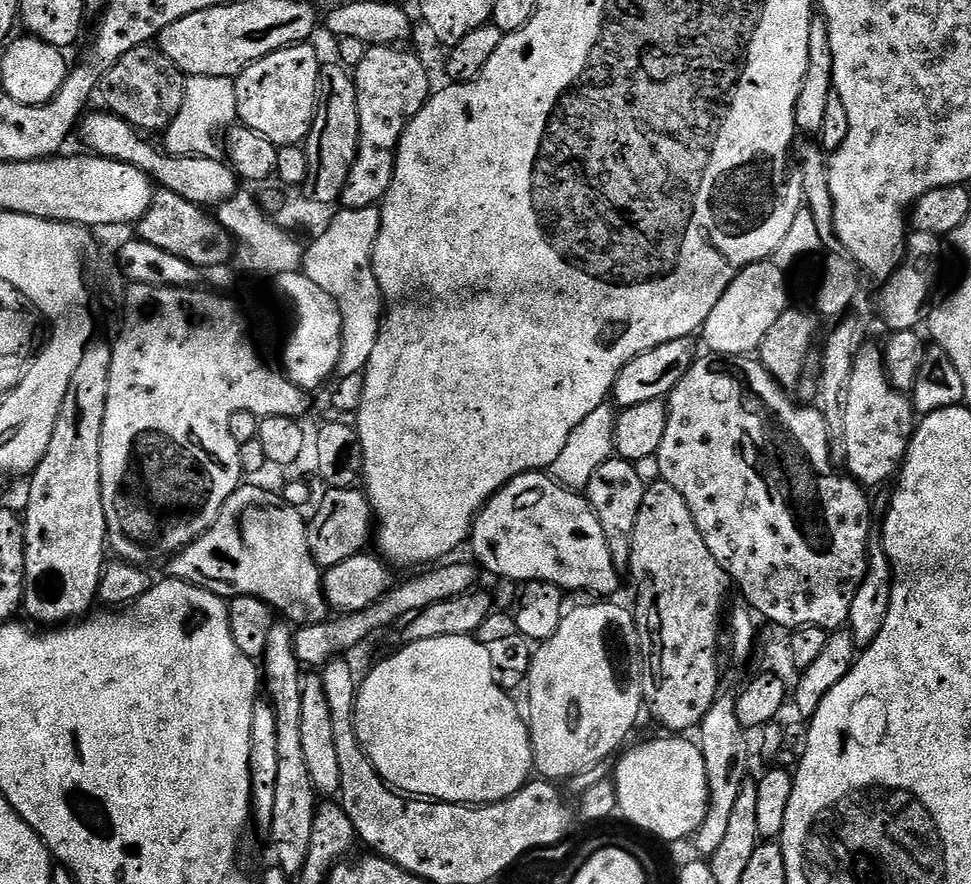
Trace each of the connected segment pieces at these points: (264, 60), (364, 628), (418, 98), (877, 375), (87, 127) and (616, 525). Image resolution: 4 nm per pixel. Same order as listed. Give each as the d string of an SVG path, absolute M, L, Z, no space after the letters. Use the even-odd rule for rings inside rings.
M311 43L291 44L289 48L280 48L276 52L258 58L254 63L247 64L236 81L236 115L239 123L245 124L250 130L262 134L262 138L270 138L280 148L291 144L303 145L308 138L308 131L316 113L316 95L318 94L318 74L322 57L312 49Z
M444 562L439 566L429 567L427 570L421 571L424 572L421 576L416 576L413 580L404 580L401 584L399 581L395 586L389 588L386 594L382 594L376 602L366 606L364 610L345 612L337 615L335 617L337 620L329 618L322 621L321 624L305 624L297 627L292 637L292 645L298 662L308 670L323 666L328 661L335 659L337 654L348 654L344 652L358 647L367 636L378 631L383 625L394 624L400 619L400 621L403 621L417 612L421 612L423 608L434 602L446 602L446 598L466 594L477 587L476 572L478 573L478 568L475 563L448 563L452 562Z
M377 44L369 47L362 62L354 69L360 141L348 184L342 190L339 203L350 210L375 208L390 190L396 169L396 147L404 133L404 125L422 110L430 95L428 72L412 52L400 46Z
M861 347L855 356L848 386L845 390L846 408L846 465L847 475L865 489L891 481L904 463L908 443L918 423L912 401L892 387L883 351L878 347Z
M107 110L89 111L79 121L78 136L84 139L89 153L105 156L118 162L126 162L145 172L161 189L173 191L186 202L201 206L219 206L235 196L238 191L238 177L231 164L210 156L170 156L159 147L147 144L145 137L122 118ZM160 152L161 153L160 153ZM237 184L237 185L236 185Z
M613 458L602 462L594 475L590 477L586 489L586 499L592 508L592 513L602 522L602 534L606 534L610 554L617 569L627 569L630 550L632 549L632 535L634 522L638 518L638 510L642 506L642 498L646 487L646 480L640 477L640 472L635 463L630 460Z

